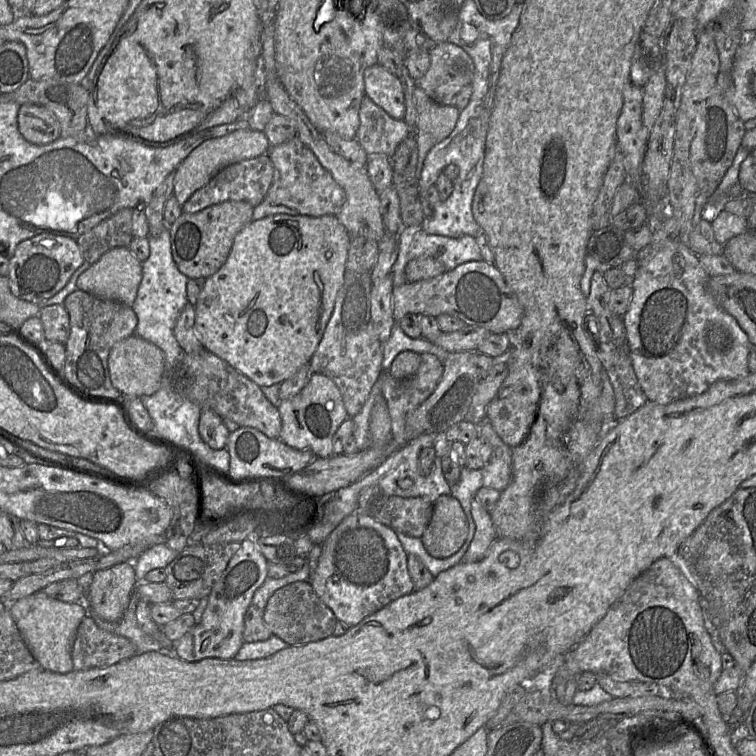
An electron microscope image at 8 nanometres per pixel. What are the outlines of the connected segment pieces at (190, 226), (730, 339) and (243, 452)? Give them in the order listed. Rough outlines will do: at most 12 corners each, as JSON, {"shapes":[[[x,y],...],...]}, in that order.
{"shapes":[[[225,201],[169,227],[178,269],[208,278],[254,208]],[[673,239],[623,321],[648,401],[745,378],[754,345]],[[256,428],[229,434],[239,484],[281,479],[316,458]]]}

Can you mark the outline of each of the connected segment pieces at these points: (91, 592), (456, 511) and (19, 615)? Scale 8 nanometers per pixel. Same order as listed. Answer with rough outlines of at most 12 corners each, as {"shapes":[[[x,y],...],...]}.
{"shapes":[[[132,562],[96,571],[91,611],[121,620],[137,582]],[[459,500],[433,502],[420,539],[446,558],[463,546],[468,529]],[[42,590],[8,605],[43,669],[74,670],[88,614]]]}

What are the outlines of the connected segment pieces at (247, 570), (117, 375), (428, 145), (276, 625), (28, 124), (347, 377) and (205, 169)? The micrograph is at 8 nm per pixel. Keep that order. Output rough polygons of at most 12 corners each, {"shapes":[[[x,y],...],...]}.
{"shapes":[[[255,534],[241,542],[202,620],[174,641],[188,662],[232,659],[268,577]],[[133,334],[111,348],[112,385],[124,398],[160,388],[165,356]],[[419,86],[415,135],[419,176],[429,150],[454,130],[460,110]],[[309,581],[276,590],[264,621],[289,645],[334,635],[338,622]],[[19,107],[18,129],[35,145],[60,138],[45,107]],[[371,272],[347,274],[309,361],[349,417],[383,371]],[[239,129],[197,146],[176,168],[182,206],[224,168],[268,154],[264,131]]]}

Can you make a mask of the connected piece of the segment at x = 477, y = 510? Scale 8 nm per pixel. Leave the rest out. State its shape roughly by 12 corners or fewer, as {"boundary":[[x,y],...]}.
{"boundary":[[471,502],[475,533],[463,563],[483,559],[497,538],[490,512]]}

